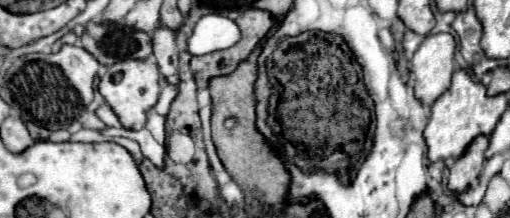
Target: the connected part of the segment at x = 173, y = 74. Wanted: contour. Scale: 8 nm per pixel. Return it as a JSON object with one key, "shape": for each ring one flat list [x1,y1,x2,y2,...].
{"shape":[[165,25,157,27,153,31,153,55,157,59,161,75,169,83,177,83,177,61,179,61,179,51,177,51,177,33]]}

